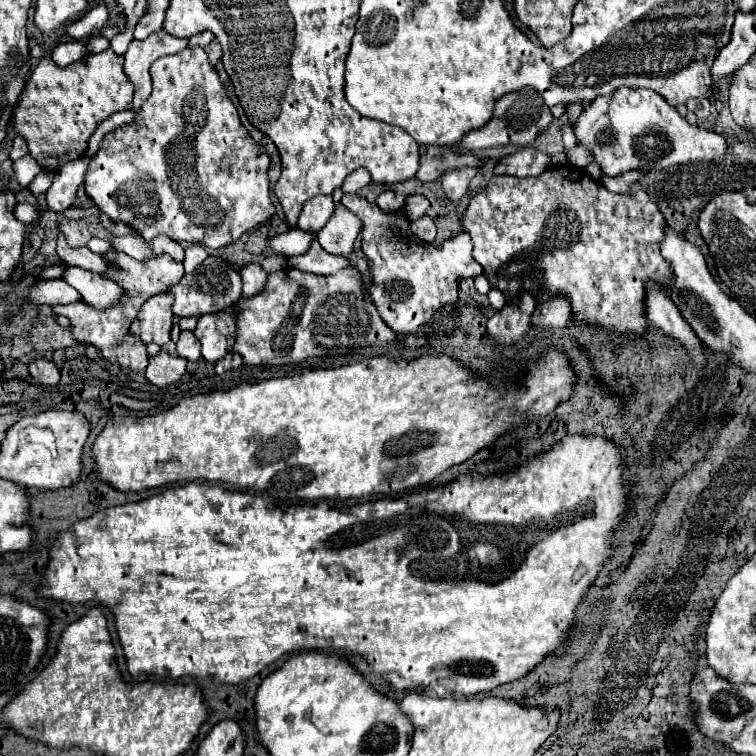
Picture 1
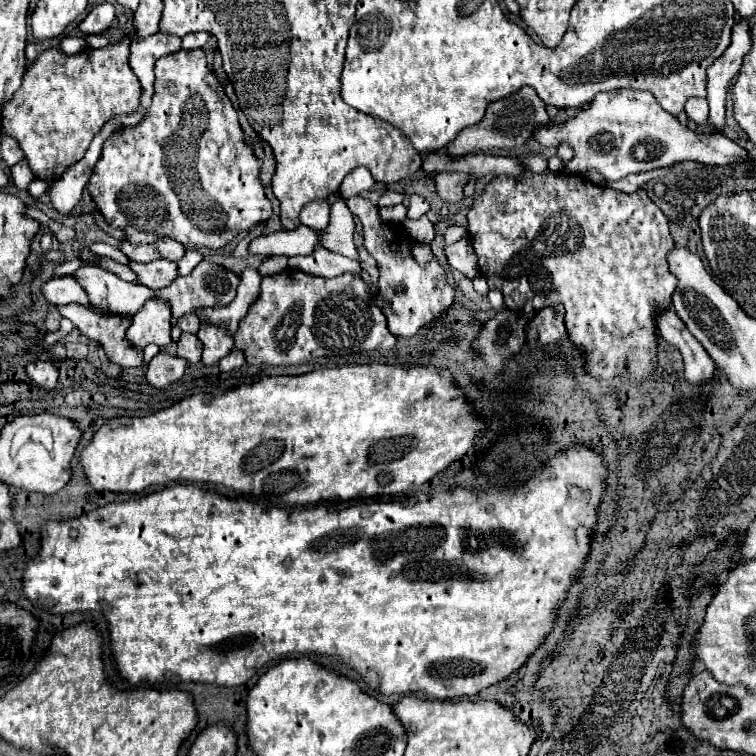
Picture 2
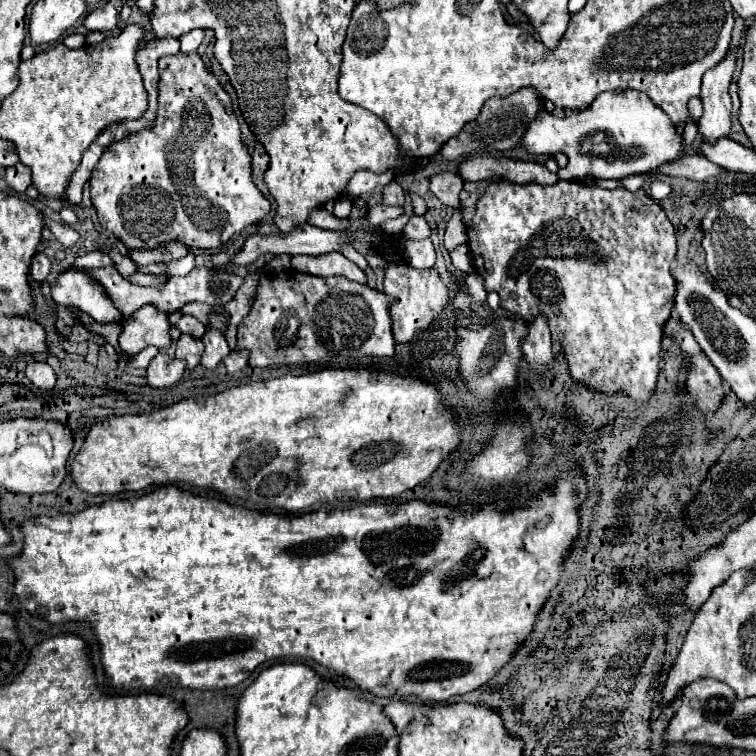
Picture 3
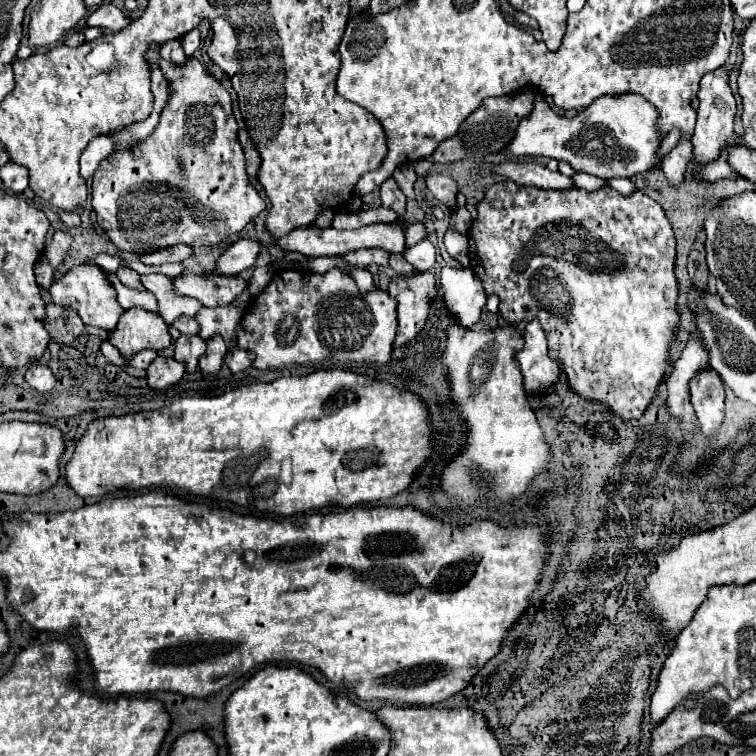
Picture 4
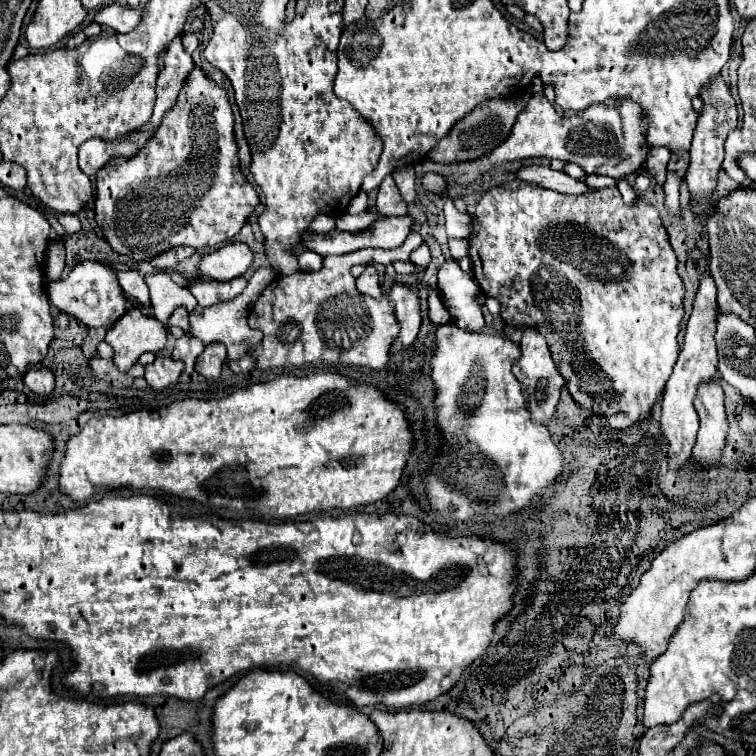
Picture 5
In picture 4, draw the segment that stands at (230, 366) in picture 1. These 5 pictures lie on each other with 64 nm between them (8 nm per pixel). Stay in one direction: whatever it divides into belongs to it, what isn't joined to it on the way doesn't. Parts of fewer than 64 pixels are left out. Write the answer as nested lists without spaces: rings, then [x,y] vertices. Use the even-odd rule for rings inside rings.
[[[234,348],[226,354],[226,366],[232,370],[232,372],[242,372],[242,370],[248,370],[252,366],[252,354],[246,352],[246,350],[240,350],[240,348]]]

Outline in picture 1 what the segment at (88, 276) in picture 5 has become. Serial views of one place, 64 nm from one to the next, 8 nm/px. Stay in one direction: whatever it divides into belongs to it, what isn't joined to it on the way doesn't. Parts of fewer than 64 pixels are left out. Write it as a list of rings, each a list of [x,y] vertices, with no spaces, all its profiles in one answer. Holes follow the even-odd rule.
[[[62,278],[60,280],[40,280],[32,286],[32,292],[30,292],[32,304],[56,306],[56,304],[70,304],[76,300],[82,300],[80,292],[76,292],[76,288],[68,286]]]

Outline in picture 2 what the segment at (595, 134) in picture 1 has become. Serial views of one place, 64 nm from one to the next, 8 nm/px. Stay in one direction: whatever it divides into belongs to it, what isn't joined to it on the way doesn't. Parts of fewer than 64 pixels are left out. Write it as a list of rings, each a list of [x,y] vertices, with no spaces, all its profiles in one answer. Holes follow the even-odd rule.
[[[640,90],[600,92],[600,96],[596,96],[586,110],[580,110],[574,118],[562,124],[548,122],[548,128],[540,128],[540,132],[532,138],[542,148],[570,144],[574,158],[564,166],[564,172],[584,176],[588,170],[596,170],[608,182],[620,180],[634,172],[672,166],[684,160],[696,160],[710,166],[724,166],[732,164],[732,160],[744,160],[742,146],[724,134],[696,134],[688,130],[672,114],[668,114],[650,92]]]

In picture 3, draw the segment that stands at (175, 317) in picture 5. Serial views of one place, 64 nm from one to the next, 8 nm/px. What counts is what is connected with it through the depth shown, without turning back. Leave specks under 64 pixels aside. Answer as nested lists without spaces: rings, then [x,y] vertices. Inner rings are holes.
[[[182,316],[178,322],[176,322],[176,328],[184,334],[190,334],[190,336],[196,336],[196,338],[202,338],[202,334],[206,332],[206,326],[196,320],[194,316]]]

